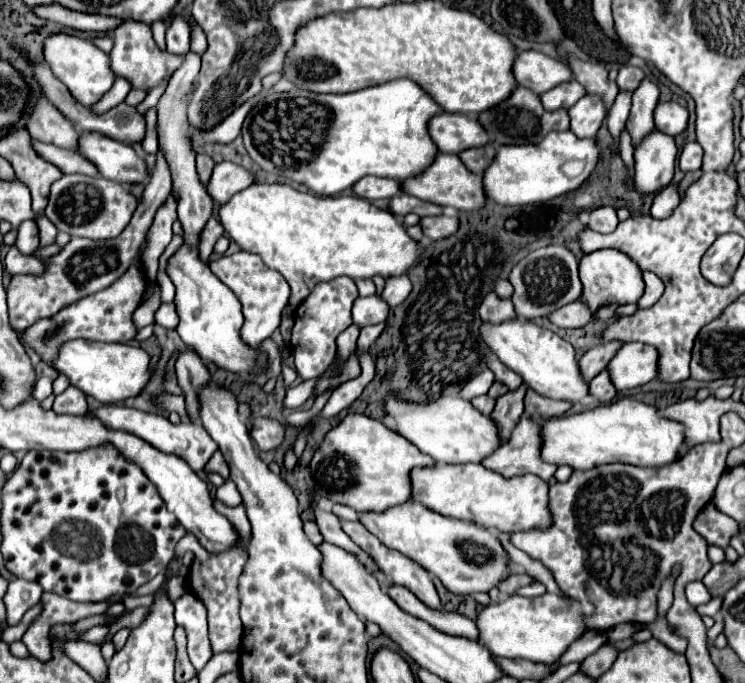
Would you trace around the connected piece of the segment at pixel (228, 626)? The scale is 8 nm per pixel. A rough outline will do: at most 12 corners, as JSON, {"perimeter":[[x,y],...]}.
{"perimeter":[[244,548],[192,550],[188,590],[206,606],[214,654],[236,652],[242,636],[238,576]]}

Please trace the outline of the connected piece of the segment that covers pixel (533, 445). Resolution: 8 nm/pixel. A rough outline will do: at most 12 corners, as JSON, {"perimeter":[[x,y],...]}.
{"perimeter":[[522,418],[482,466],[504,478],[556,466],[540,460],[540,422]]}

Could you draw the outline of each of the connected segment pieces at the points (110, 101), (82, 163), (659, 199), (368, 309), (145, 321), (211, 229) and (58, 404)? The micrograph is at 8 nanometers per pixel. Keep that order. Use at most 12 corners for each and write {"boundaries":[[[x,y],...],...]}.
{"boundaries":[[[116,78],[112,88],[90,110],[104,114],[126,98],[128,80]],[[32,140],[38,156],[62,174],[98,176],[94,164],[78,152]],[[670,184],[654,196],[650,214],[668,218],[682,196],[678,184]],[[382,296],[354,302],[354,324],[386,322],[390,308]],[[158,286],[148,304],[134,312],[136,330],[154,324],[154,312],[160,306]],[[211,217],[200,234],[199,254],[209,258],[224,229]],[[74,386],[56,396],[56,414],[84,414],[86,396]]]}

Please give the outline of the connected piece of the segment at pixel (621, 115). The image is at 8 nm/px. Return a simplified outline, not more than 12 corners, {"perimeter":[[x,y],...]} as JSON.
{"perimeter":[[630,92],[616,96],[606,126],[620,146],[620,134],[630,114]]}

